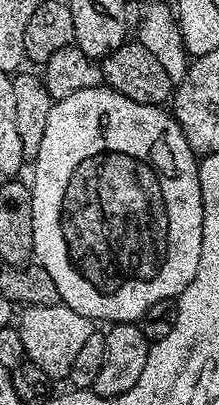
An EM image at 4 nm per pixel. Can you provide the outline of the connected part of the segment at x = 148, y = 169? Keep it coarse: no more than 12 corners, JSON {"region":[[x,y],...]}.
{"region":[[57,100],[32,241],[62,302],[138,323],[196,277],[199,156],[169,110]]}

